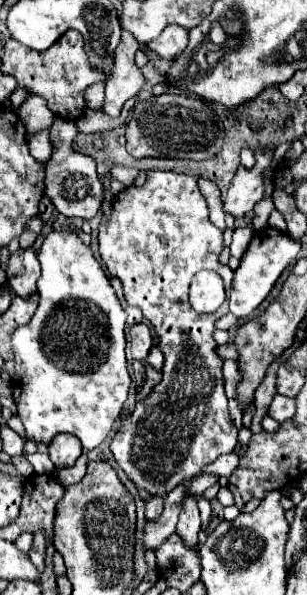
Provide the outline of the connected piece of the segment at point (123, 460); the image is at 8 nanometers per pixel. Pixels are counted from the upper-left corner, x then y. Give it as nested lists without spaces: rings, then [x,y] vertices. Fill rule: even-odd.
[[[149,171],[147,183],[143,187],[127,187],[113,199],[113,211],[109,221],[99,227],[99,255],[107,265],[109,273],[123,283],[125,299],[129,305],[141,309],[141,313],[151,321],[153,331],[159,335],[157,347],[163,351],[165,367],[163,379],[153,391],[137,403],[135,411],[123,419],[119,433],[111,439],[111,453],[127,477],[151,495],[167,495],[185,479],[193,479],[203,471],[205,465],[213,463],[225,453],[233,453],[237,447],[237,429],[231,423],[227,395],[223,387],[223,357],[217,353],[217,343],[213,339],[215,321],[229,313],[229,303],[225,301],[217,313],[201,315],[195,313],[189,303],[189,283],[199,269],[215,269],[225,279],[225,289],[231,287],[233,269],[219,263],[223,251],[223,231],[209,221],[209,211],[205,197],[201,195],[195,177],[175,171]],[[169,463],[169,471],[161,465]]]

